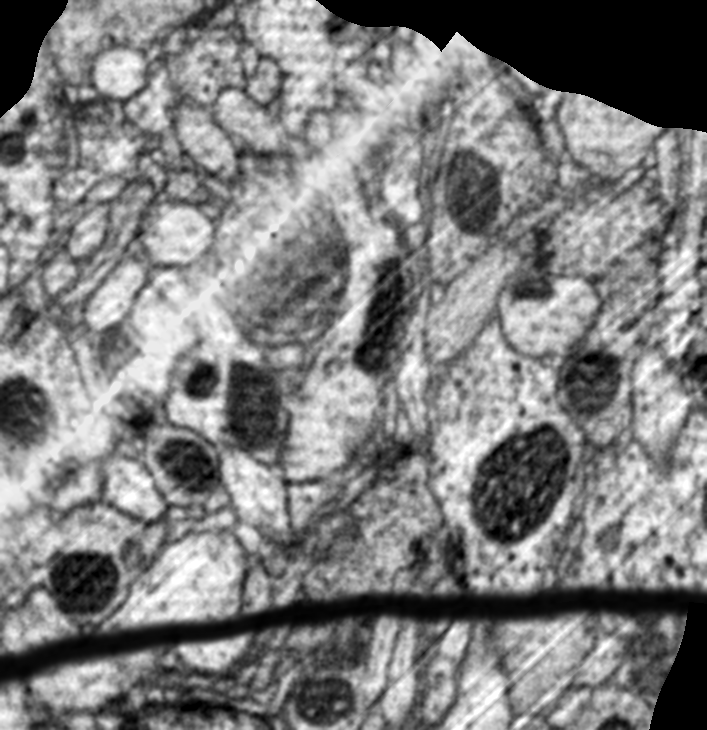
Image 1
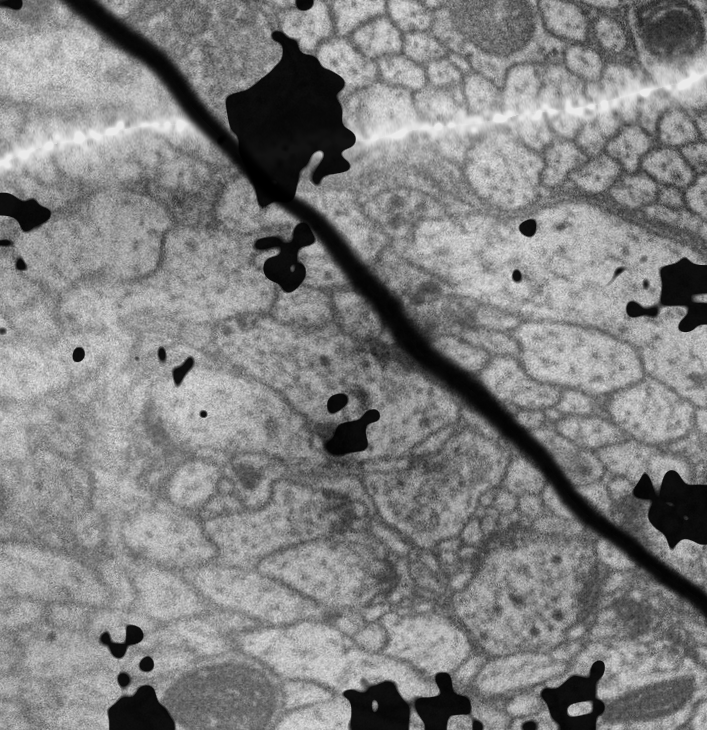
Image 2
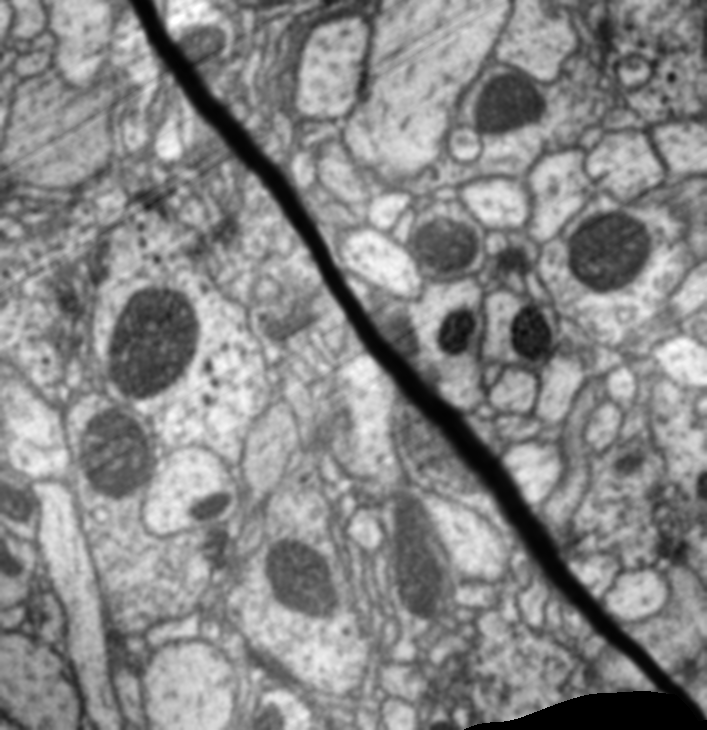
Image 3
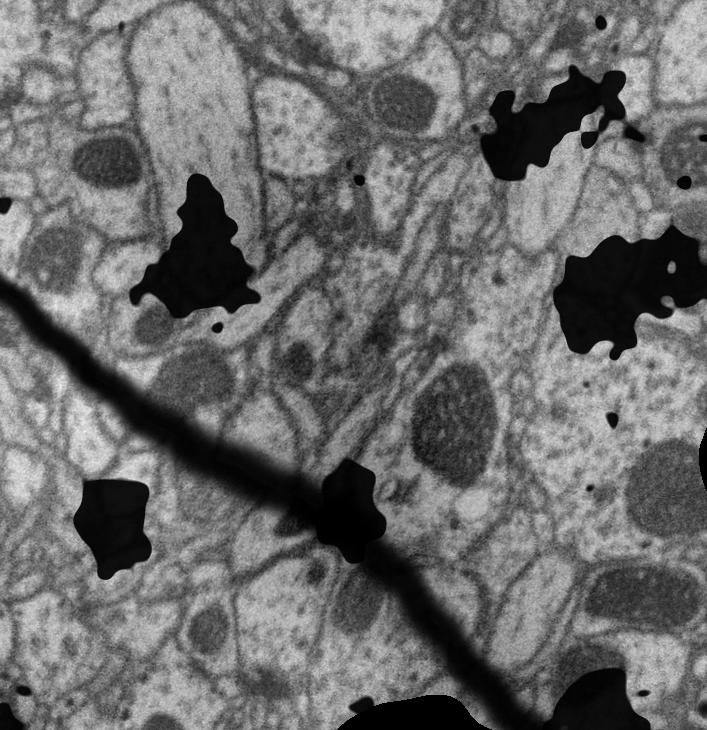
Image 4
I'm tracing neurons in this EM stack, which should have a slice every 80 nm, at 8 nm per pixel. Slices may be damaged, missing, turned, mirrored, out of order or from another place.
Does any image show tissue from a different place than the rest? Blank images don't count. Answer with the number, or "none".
2

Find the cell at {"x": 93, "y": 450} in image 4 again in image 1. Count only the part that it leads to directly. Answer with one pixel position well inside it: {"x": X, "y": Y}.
{"x": 107, "y": 305}

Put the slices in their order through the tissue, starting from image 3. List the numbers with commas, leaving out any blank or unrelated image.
3, 1, 4

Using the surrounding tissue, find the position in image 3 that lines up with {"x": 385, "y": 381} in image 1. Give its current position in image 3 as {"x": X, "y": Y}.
{"x": 316, "y": 373}

